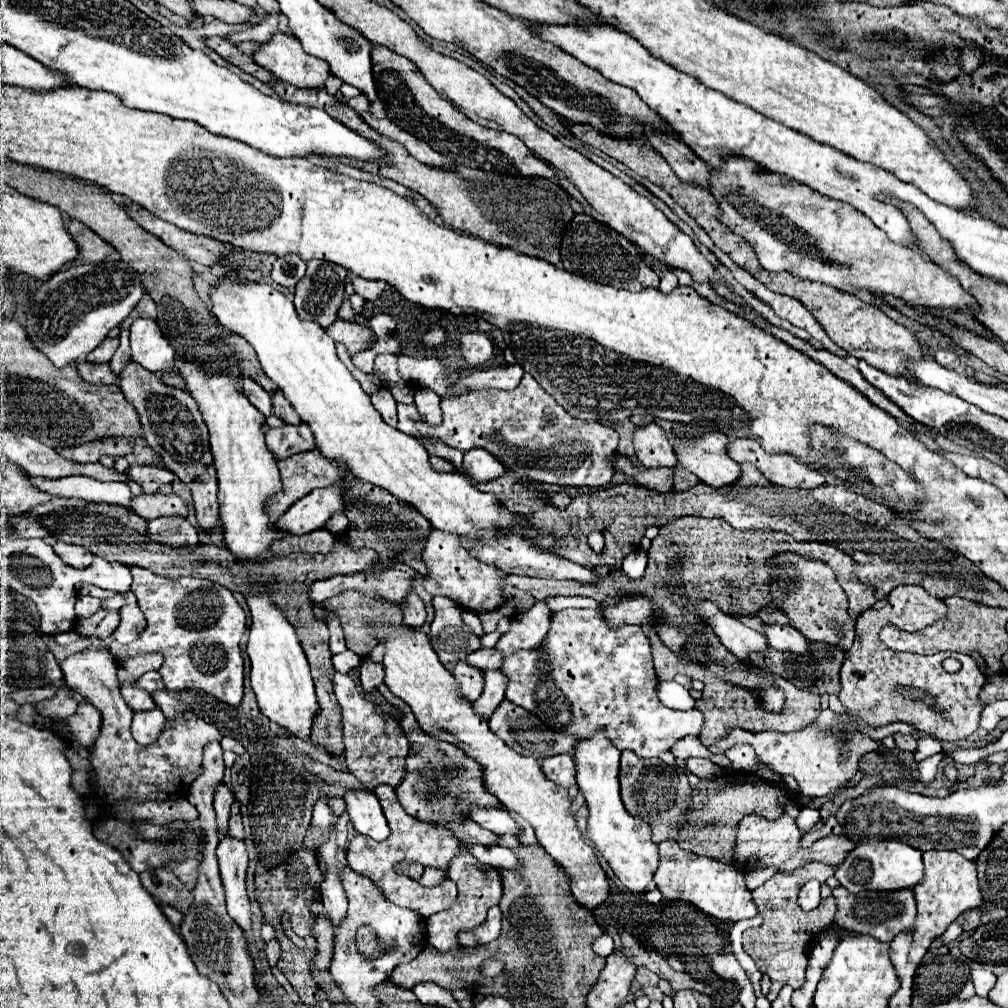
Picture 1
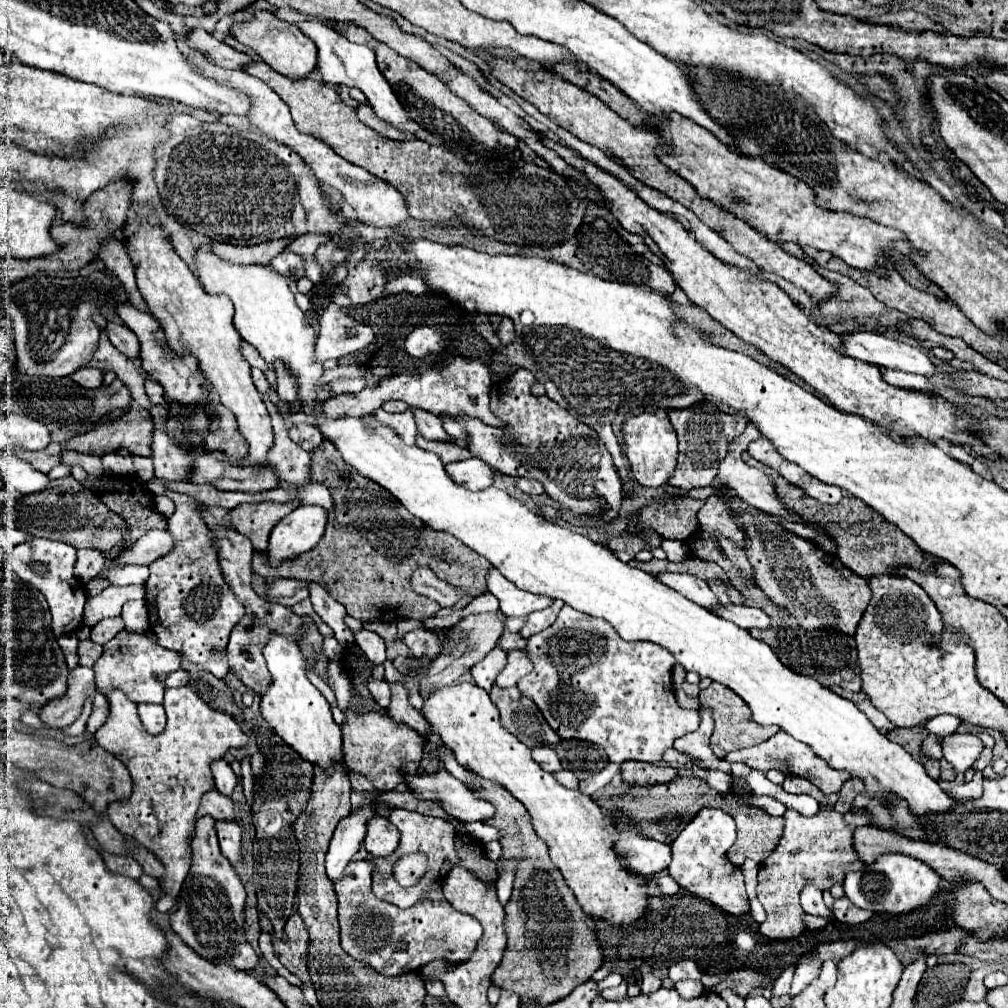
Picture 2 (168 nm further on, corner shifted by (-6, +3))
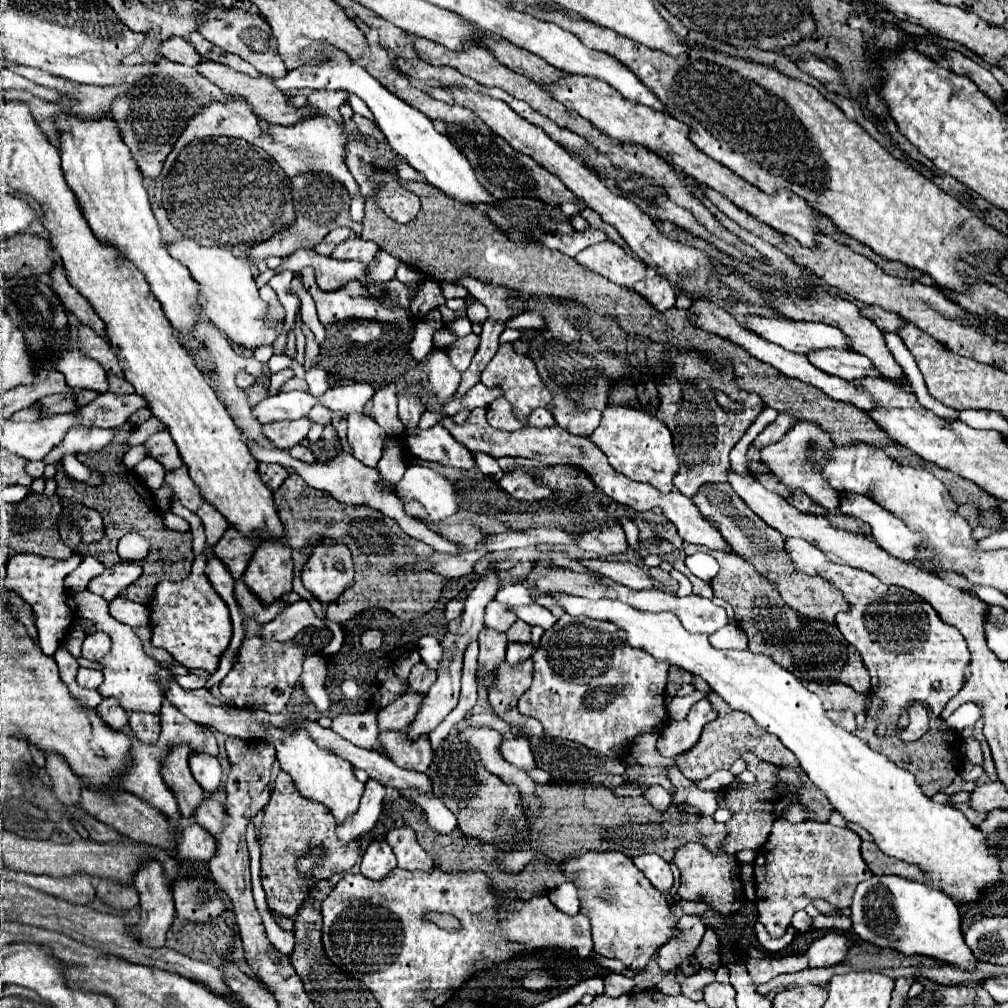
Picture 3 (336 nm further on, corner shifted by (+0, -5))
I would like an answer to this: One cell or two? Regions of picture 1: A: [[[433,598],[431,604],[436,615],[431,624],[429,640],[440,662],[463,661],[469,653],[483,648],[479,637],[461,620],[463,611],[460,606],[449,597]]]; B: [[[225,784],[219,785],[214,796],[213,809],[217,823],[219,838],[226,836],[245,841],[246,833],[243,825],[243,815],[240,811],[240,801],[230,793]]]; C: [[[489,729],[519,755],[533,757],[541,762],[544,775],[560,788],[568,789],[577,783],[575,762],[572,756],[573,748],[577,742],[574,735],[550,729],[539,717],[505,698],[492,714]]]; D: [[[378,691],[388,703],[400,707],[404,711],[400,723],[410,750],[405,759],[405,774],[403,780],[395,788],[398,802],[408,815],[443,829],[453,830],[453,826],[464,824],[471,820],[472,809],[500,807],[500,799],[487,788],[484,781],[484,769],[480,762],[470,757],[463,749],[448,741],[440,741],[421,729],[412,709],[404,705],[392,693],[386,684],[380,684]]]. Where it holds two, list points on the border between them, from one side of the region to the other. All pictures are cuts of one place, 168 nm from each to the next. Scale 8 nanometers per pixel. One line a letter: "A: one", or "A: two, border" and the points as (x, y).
A: one
B: two, border (235, 800), (231, 804), (229, 812), (227, 828), (229, 835)
C: two, border (571, 754), (556, 754), (540, 761)
D: one

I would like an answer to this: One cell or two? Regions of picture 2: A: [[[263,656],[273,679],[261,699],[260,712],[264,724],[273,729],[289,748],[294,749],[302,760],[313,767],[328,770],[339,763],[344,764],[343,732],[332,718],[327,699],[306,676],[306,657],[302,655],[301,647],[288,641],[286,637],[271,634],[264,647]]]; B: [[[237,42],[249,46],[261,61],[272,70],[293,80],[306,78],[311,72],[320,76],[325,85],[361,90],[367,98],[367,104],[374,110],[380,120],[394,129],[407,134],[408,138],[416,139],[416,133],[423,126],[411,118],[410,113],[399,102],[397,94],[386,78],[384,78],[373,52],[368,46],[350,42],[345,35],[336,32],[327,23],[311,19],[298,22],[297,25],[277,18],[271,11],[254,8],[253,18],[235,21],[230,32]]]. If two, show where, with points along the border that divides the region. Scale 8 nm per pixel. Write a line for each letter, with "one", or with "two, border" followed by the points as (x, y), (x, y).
A: one
B: two, border (297, 24), (315, 45), (316, 61), (312, 69), (313, 72)

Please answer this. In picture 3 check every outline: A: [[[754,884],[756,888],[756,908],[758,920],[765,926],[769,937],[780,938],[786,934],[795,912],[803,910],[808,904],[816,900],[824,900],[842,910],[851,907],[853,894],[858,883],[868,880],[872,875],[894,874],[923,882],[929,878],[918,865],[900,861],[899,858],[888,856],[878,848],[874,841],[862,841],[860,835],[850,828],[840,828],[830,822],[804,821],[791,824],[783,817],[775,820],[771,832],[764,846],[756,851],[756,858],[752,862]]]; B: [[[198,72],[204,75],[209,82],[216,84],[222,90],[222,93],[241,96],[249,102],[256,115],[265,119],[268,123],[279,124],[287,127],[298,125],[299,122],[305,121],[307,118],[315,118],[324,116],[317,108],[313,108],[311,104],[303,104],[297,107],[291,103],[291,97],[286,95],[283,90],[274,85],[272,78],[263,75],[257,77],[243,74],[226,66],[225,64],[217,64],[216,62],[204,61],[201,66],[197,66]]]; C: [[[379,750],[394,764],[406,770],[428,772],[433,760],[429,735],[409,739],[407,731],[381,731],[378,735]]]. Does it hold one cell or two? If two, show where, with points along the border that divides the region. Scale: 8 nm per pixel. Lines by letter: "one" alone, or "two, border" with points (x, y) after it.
A: two, border (863, 841), (860, 845), (860, 855), (872, 874)
B: one
C: one

